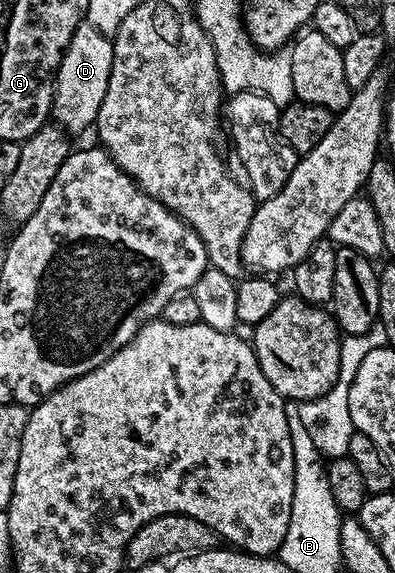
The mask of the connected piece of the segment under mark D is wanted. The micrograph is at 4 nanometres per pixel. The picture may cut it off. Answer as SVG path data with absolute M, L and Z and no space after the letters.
M79 24L55 75L55 100L51 103L54 123L71 134L90 129L99 117L101 102L105 102L105 90L109 90L112 70L112 37L106 36L92 24Z

